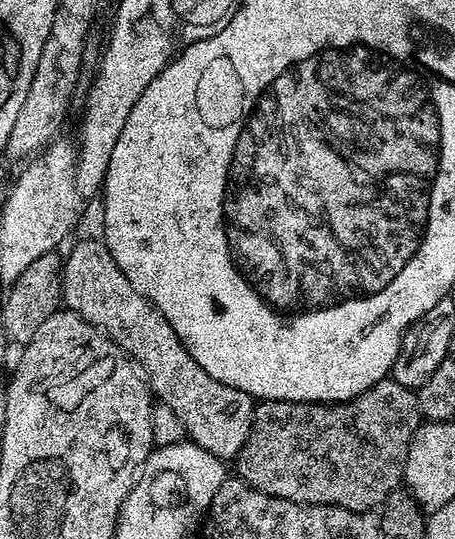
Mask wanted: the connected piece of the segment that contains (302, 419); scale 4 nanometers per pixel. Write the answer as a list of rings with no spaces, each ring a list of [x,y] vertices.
[[[393,376],[381,378],[372,388],[368,388],[360,396],[356,396],[347,402],[289,402],[288,400],[276,400],[275,402],[259,401],[254,407],[254,419],[252,428],[248,432],[248,440],[244,440],[244,448],[238,453],[236,459],[237,477],[248,483],[252,488],[264,492],[268,496],[276,496],[284,500],[302,502],[305,506],[339,506],[349,510],[360,510],[363,512],[373,511],[381,507],[382,502],[393,490],[399,489],[404,482],[404,471],[406,468],[406,457],[410,441],[420,425],[420,411],[418,409],[418,395],[409,390],[404,384],[400,384]]]

